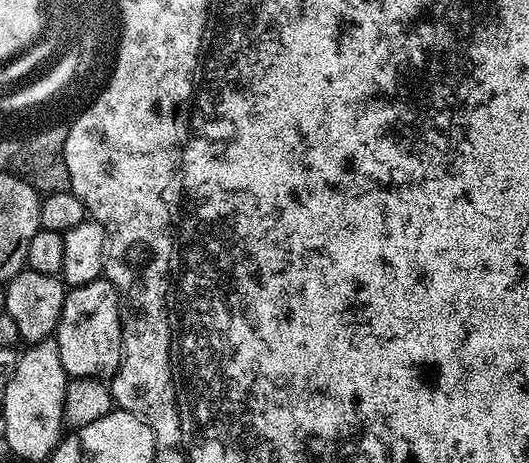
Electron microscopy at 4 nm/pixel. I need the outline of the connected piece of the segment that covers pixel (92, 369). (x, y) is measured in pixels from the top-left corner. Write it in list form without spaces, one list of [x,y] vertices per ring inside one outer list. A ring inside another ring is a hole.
[[[100,276],[89,284],[73,286],[61,308],[59,327],[53,335],[59,345],[61,364],[71,378],[101,378],[110,380],[123,359],[123,319],[121,299],[112,282]]]

